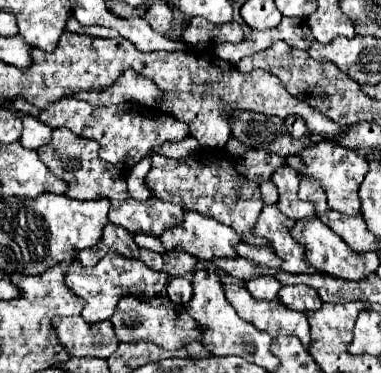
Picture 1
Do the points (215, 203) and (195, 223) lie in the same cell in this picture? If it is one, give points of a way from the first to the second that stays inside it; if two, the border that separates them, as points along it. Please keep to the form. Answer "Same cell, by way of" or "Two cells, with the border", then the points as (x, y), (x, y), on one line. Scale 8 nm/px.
Two cells, with the border (184, 211), (192, 210), (203, 216), (214, 218), (225, 226), (230, 226), (242, 241)

